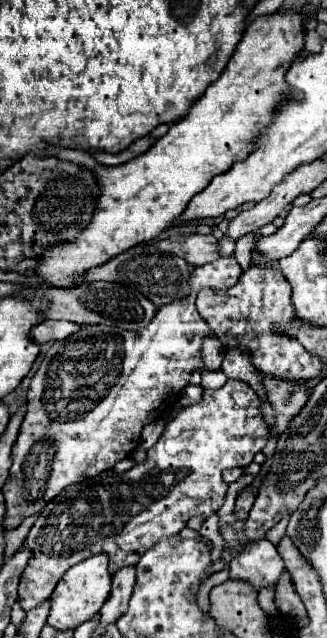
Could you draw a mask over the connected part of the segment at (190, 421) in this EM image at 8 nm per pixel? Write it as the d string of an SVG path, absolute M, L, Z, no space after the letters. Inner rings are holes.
M227 380L225 386L217 390L203 390L203 398L197 404L185 406L167 424L159 442L147 450L147 462L133 466L123 474L103 472L93 480L73 484L55 496L41 512L39 520L27 534L35 558L27 564L23 578L19 582L19 598L25 610L31 610L39 602L51 596L57 580L77 562L107 552L109 572L113 574L119 566L135 566L143 552L155 546L159 540L167 540L179 534L181 528L195 516L207 518L215 514L227 494L227 486L221 480L221 472L227 468L245 468L253 462L253 456L261 452L267 444L267 428L259 414L259 396L255 390L241 380Z

